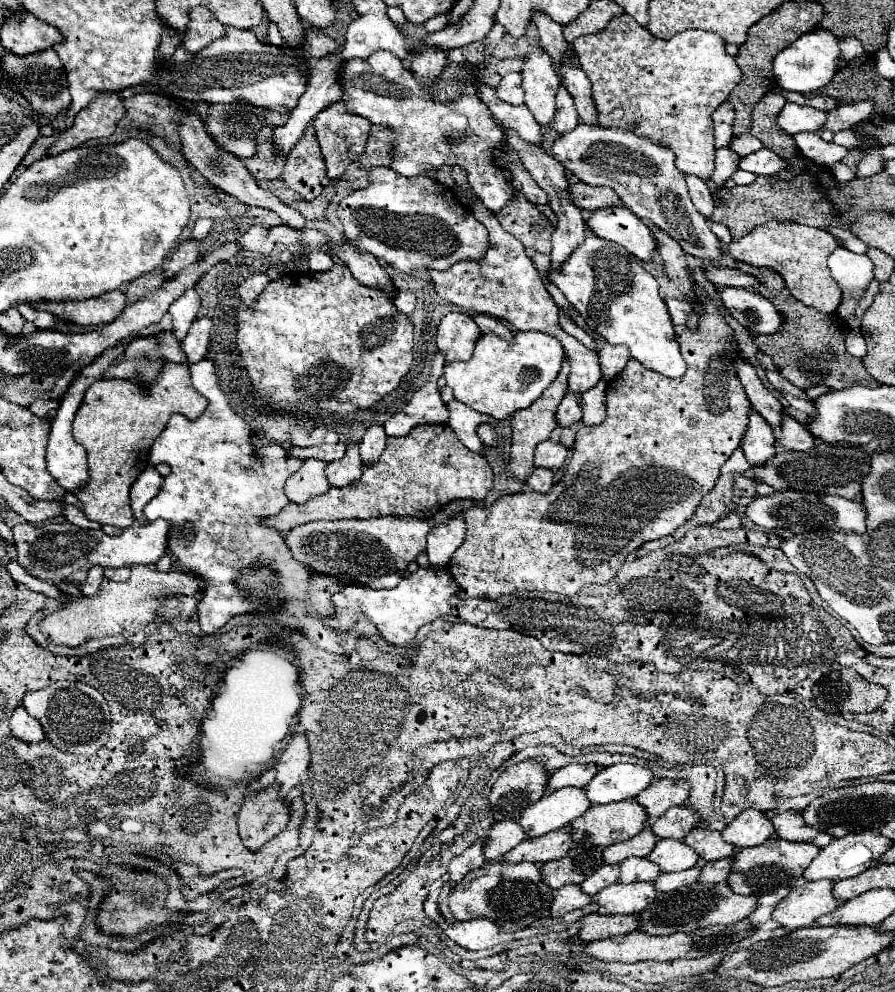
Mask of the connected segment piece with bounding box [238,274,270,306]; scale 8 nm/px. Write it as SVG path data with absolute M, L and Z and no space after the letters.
M255 274L245 280L239 287L238 292L240 295L240 300L246 304L246 306L252 306L252 302L256 302L256 296L262 294L262 290L270 282L270 276L268 280L263 277L263 274Z

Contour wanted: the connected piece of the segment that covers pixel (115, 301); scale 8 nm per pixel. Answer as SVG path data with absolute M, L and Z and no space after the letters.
M112 290L108 294L88 298L82 302L28 302L28 304L32 304L32 308L56 314L56 318L60 320L78 326L90 326L114 322L126 308L126 296L122 290Z

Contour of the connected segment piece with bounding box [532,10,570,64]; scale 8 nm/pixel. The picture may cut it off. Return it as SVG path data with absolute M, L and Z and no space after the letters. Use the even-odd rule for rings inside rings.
M538 10L532 16L532 22L538 28L542 48L552 56L554 64L560 64L562 58L566 60L570 56L570 44L562 36L562 26L556 24L552 18L548 18L548 14L540 14Z

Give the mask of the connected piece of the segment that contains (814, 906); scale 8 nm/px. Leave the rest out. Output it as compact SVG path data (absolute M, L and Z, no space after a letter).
M828 880L796 886L774 910L774 920L788 930L814 926L820 916L836 910L842 904L834 898L832 886L834 882Z

